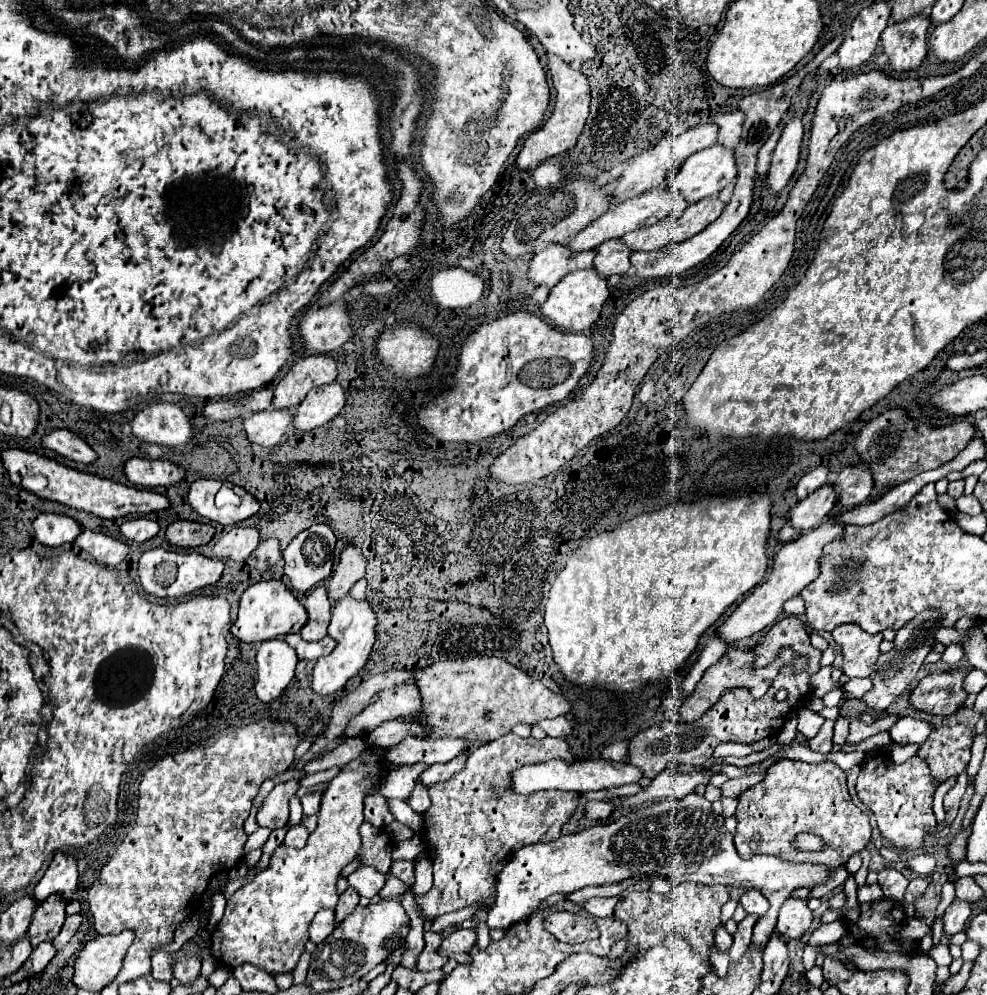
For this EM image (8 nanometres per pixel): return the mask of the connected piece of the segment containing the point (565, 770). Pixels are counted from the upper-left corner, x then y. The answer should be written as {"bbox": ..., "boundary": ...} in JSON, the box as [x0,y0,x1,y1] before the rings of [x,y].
{"bbox":[513,760,643,794],"boundary":[[[549,760],[543,764],[533,764],[533,766],[523,766],[513,772],[513,790],[521,794],[531,794],[537,790],[573,790],[573,788],[587,788],[587,790],[573,790],[573,792],[591,792],[591,790],[603,790],[603,788],[615,788],[623,784],[635,784],[643,778],[643,772],[635,768],[633,764],[623,764],[623,762],[613,762],[613,760],[581,760],[567,764],[563,760]]]}

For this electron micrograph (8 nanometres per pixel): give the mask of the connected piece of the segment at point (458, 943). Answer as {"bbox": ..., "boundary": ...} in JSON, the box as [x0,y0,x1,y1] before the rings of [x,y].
{"bbox":[439,930,477,964],"boundary":[[[457,930],[443,940],[439,952],[449,958],[455,958],[459,964],[471,964],[469,952],[475,946],[475,942],[477,942],[475,930]]]}

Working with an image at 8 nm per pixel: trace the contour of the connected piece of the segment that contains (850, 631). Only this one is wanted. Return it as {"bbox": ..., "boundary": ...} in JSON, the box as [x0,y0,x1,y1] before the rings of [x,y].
{"bbox":[833,624,883,678],"boundary":[[[841,624],[833,630],[835,642],[843,650],[843,672],[849,678],[869,678],[879,658],[883,634],[863,632],[857,624]]]}

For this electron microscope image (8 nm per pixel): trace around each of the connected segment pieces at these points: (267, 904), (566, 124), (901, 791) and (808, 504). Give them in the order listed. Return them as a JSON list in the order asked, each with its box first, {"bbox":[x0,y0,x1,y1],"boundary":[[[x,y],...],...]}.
[{"bbox":[211,746,391,976],"boundary":[[[371,746],[345,764],[323,792],[319,824],[309,834],[305,848],[289,850],[281,844],[269,866],[227,900],[225,916],[211,932],[211,954],[217,962],[231,968],[249,962],[271,976],[293,972],[309,940],[307,928],[313,916],[321,908],[337,904],[337,878],[361,848],[357,830],[363,824],[363,800],[389,774],[389,752],[391,748]]]},{"bbox":[515,54,591,172],"boundary":[[[547,54],[547,58],[549,58],[549,72],[553,76],[553,86],[557,90],[557,94],[555,94],[557,102],[553,106],[551,118],[537,132],[529,134],[529,138],[525,140],[523,150],[519,152],[519,156],[515,160],[515,166],[521,172],[535,170],[547,158],[571,150],[575,146],[581,130],[583,130],[583,124],[585,124],[587,116],[589,116],[589,100],[591,100],[591,96],[589,96],[587,78],[579,70],[573,70],[569,64],[565,64],[563,60],[559,60],[559,56]]]},{"bbox":[857,750,939,852],"boundary":[[[887,750],[873,752],[865,758],[857,778],[859,800],[875,814],[881,836],[899,852],[917,852],[925,838],[937,832],[937,820],[933,814],[933,792],[939,784],[931,780],[931,770],[919,756],[909,758],[903,764],[895,764]]]},{"bbox":[789,482,837,532],"boundary":[[[827,482],[815,494],[807,496],[795,508],[791,508],[789,524],[801,532],[813,530],[815,526],[819,526],[819,522],[823,522],[829,516],[831,508],[835,506],[835,500],[837,500],[837,496],[831,488],[831,482]]]}]

